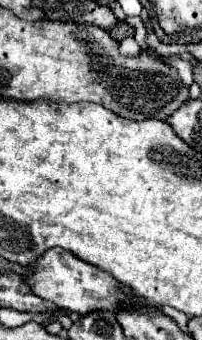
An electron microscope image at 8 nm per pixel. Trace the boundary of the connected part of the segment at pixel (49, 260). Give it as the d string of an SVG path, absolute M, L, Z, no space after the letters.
M50 249L44 251L32 265L26 267L28 275L24 275L24 283L30 287L30 291L46 301L52 301L54 305L76 311L80 315L86 315L86 311L94 309L110 309L116 311L120 307L120 287L112 275L106 271L78 259L76 255L68 253L66 249Z

